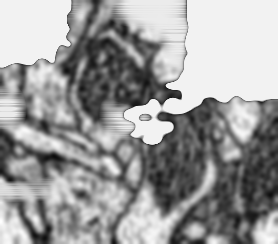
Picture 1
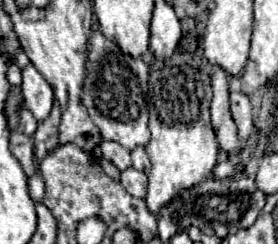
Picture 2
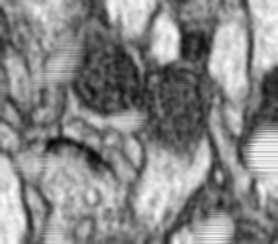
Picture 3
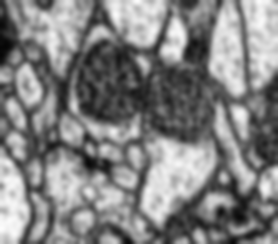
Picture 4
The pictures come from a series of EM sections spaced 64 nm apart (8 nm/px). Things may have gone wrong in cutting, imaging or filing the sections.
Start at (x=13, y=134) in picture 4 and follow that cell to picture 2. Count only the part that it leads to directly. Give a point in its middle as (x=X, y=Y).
(x=22, y=148)

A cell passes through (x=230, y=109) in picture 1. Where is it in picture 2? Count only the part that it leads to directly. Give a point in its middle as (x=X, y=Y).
(x=227, y=39)

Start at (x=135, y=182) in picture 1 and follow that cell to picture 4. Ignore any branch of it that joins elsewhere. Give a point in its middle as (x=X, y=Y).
(x=135, y=156)

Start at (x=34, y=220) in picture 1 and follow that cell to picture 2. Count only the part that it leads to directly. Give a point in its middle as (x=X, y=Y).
(x=46, y=236)

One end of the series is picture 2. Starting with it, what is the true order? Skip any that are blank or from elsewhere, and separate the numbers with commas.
2, 4, 3, 1

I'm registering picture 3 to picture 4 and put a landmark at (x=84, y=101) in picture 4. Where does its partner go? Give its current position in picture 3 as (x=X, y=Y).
(x=83, y=100)

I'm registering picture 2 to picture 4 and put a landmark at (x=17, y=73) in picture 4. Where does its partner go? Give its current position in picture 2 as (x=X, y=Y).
(x=20, y=70)

